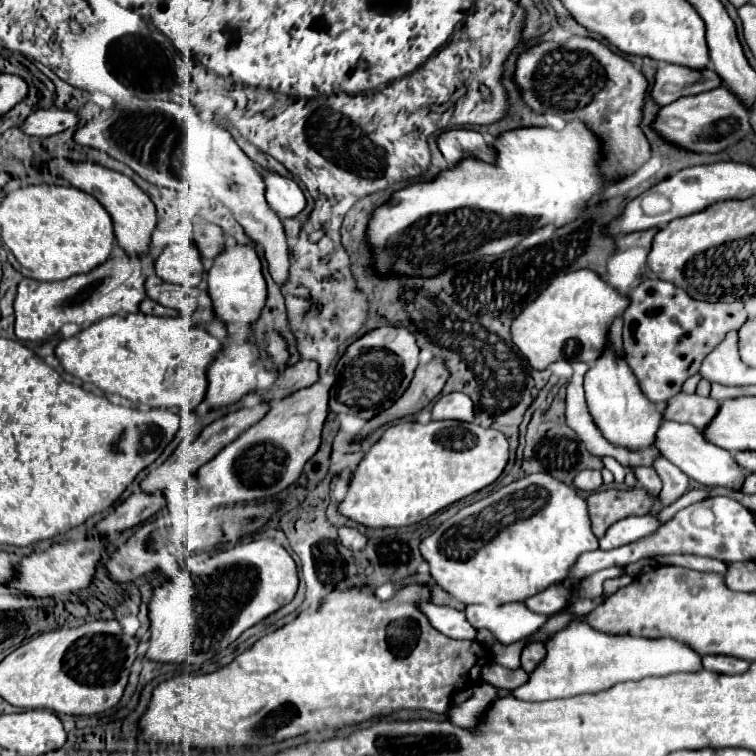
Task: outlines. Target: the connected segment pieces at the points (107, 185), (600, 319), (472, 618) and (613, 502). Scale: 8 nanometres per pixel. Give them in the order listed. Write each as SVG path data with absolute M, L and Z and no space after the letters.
M54 158L52 162L38 164L38 168L44 168L54 176L64 178L70 186L80 188L82 192L88 192L94 198L98 198L98 202L108 210L108 214L114 220L114 234L116 234L118 246L124 248L130 256L132 254L140 256L150 248L152 230L156 226L156 208L152 200L148 198L148 194L142 192L128 176L114 172L110 168L104 168L100 164L94 164L94 162L74 162L66 158Z
M576 270L556 276L538 298L522 308L514 318L510 334L518 350L528 358L534 370L544 370L556 360L580 360L592 364L604 352L606 332L616 316L628 306L628 298L620 296L612 286L600 280L592 270Z
M522 602L502 606L472 604L466 608L466 618L474 628L488 628L502 644L514 644L528 634L534 634L550 616L530 612Z
M634 486L634 490L600 490L588 496L591 528L600 539L606 530L628 516L650 514L654 506L654 496L648 494L642 486Z

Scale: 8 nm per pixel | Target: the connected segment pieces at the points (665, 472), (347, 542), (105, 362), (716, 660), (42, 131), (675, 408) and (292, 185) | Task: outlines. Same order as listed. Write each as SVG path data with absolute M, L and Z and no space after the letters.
M658 456L652 464L652 468L658 472L664 488L660 492L660 502L664 506L670 506L674 500L678 500L688 490L688 476L680 472L672 462L668 462L664 456Z
M340 528L338 536L340 542L344 542L344 546L350 550L362 550L366 546L366 538L356 528Z
M142 312L134 314L116 314L88 328L80 330L76 336L62 340L54 354L62 362L64 370L72 376L78 376L82 382L96 384L106 394L118 394L138 404L148 404L152 408L172 408L178 406L182 410L194 410L206 394L206 370L214 356L220 352L222 344L210 336L206 330L196 328L190 320L178 318L162 318L162 316L146 316Z
M708 654L702 658L702 664L706 670L720 672L720 674L742 674L750 666L750 662L746 660L734 656L722 656L722 654Z
M56 106L48 108L48 110L36 110L32 112L22 124L20 130L28 136L38 136L38 138L46 138L58 132L64 132L68 126L78 124L78 116L74 112L66 112L66 110L58 110Z
M678 392L672 400L666 402L664 406L664 420L676 420L676 422L690 422L698 430L704 430L708 422L716 416L720 402L714 398L704 398L694 394L684 394Z
M258 166L258 170L262 172L262 178L266 182L268 204L272 210L278 212L280 218L290 218L304 210L306 196L298 186L298 182L294 182L288 176L280 176L274 170L264 166Z

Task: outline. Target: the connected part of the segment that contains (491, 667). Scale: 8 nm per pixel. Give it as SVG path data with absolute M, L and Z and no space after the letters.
M490 662L482 668L482 680L488 684L494 684L496 688L506 688L506 690L516 690L518 686L522 686L528 676L522 668L518 670L508 670L496 662Z

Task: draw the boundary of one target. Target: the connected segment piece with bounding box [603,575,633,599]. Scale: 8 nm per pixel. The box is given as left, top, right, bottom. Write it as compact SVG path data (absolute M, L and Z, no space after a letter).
M624 575L620 578L608 579L603 584L603 595L605 599L614 594L618 589L632 583L633 578L629 575Z

